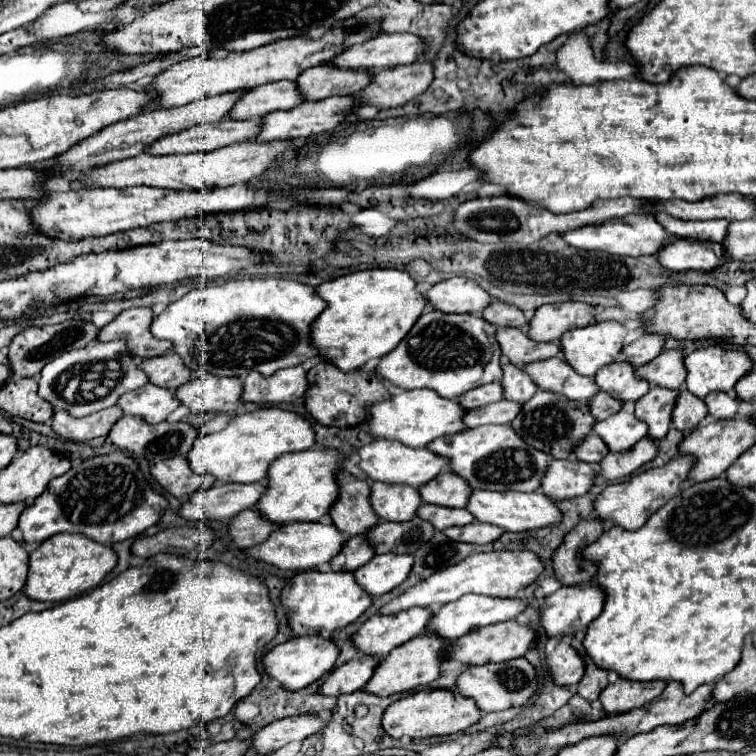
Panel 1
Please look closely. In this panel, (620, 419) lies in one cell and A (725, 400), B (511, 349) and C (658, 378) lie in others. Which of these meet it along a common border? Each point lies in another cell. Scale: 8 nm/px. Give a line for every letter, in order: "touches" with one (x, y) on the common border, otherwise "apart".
A: apart
B: apart
C: apart

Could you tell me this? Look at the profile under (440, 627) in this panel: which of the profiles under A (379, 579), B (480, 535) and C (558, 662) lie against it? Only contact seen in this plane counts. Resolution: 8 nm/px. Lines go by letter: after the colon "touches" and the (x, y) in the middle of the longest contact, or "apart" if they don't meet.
A: apart
B: apart
C: apart

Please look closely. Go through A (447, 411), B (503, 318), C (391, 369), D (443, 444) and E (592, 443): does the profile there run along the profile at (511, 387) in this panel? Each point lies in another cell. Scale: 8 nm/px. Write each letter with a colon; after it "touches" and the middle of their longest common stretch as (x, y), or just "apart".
A: apart
B: apart
C: touches (501, 371)
D: apart
E: apart

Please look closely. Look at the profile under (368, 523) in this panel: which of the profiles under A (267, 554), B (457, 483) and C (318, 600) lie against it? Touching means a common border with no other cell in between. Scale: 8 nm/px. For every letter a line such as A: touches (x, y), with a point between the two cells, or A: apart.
A: touches (335, 526)
B: apart
C: apart

